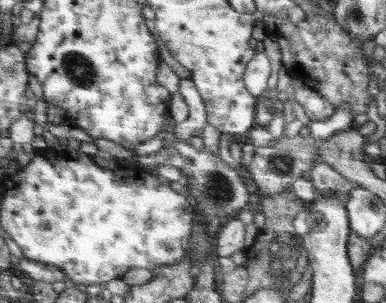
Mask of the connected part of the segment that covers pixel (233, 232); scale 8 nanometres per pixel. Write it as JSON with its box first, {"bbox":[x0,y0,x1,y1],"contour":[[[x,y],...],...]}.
{"bbox":[217,218,250,257],"contour":[[[232,218],[226,224],[219,225],[217,233],[217,257],[238,256],[238,252],[246,249],[246,236],[250,236],[250,228],[246,228],[246,220]]]}

